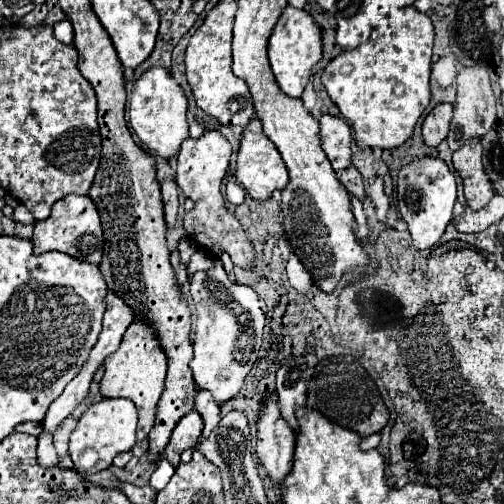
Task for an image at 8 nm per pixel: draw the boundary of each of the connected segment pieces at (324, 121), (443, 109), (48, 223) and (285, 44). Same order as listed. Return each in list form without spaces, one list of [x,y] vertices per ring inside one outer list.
[[[321,115],[319,139],[321,139],[321,149],[325,151],[335,171],[351,165],[353,137],[351,137],[351,129],[345,123],[345,119],[335,117],[335,115]]]
[[[439,103],[423,121],[423,139],[427,145],[437,147],[449,133],[449,121],[453,115],[451,103]]]
[[[67,195],[59,199],[53,205],[53,211],[47,219],[35,223],[33,231],[33,253],[47,253],[47,251],[61,251],[67,253],[79,261],[87,263],[101,263],[101,253],[103,253],[103,231],[101,231],[101,221],[99,213],[95,209],[95,203],[85,195]]]
[[[287,5],[269,37],[269,63],[271,63],[273,75],[275,75],[281,91],[285,95],[301,97],[305,85],[309,83],[313,67],[321,59],[321,51],[323,51],[321,31],[313,23],[313,17],[303,9],[295,9],[295,7]]]

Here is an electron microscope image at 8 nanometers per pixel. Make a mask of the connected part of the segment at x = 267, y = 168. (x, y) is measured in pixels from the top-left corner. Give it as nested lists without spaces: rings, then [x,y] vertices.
[[[251,119],[251,123],[245,127],[245,131],[241,135],[241,147],[237,153],[235,177],[237,177],[237,183],[245,187],[247,195],[257,199],[257,201],[269,199],[275,189],[283,189],[287,185],[287,179],[289,179],[287,167],[285,167],[277,147],[265,137],[259,119]]]

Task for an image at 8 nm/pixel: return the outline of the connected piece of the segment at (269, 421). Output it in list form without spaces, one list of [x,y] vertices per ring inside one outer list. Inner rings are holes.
[[[267,399],[257,429],[257,457],[267,471],[273,485],[283,487],[287,475],[291,475],[295,453],[295,431],[281,417],[277,401]]]

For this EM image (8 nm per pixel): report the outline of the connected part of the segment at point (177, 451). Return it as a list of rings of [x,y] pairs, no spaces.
[[[193,409],[189,411],[173,429],[173,435],[169,439],[169,445],[165,447],[163,451],[163,457],[173,465],[177,467],[179,465],[179,455],[185,451],[185,449],[193,449],[197,443],[199,443],[199,437],[201,437],[201,431],[203,431],[203,419],[201,415]]]

